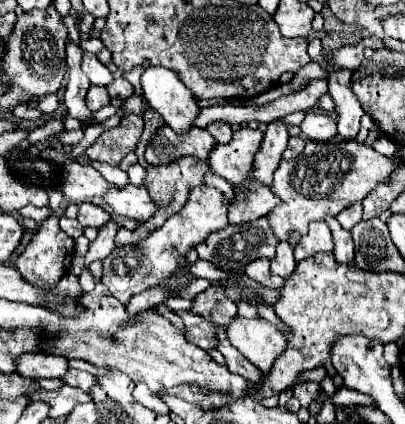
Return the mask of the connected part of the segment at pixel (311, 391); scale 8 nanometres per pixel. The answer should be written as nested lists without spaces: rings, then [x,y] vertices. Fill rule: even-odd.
[[[298,382],[294,388],[292,388],[292,396],[300,400],[302,408],[310,408],[314,404],[314,400],[318,400],[322,388],[318,382]]]

